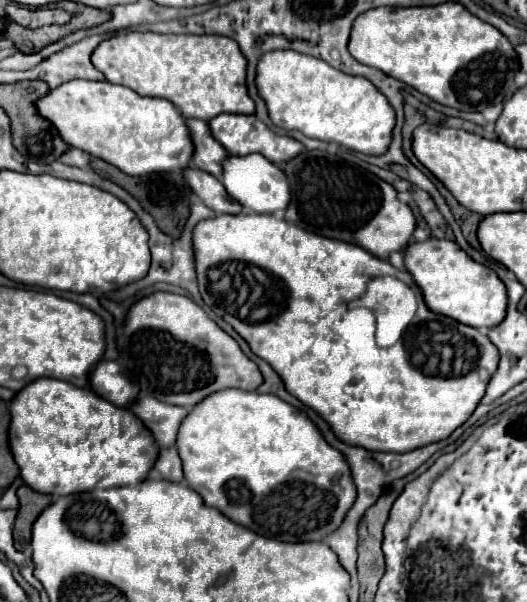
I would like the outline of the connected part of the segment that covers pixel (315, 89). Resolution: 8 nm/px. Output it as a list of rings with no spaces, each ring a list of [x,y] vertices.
[[[274,50],[260,58],[256,86],[266,100],[270,120],[278,128],[300,130],[308,138],[338,142],[340,146],[370,156],[388,152],[396,114],[386,96],[370,80],[334,70],[314,56],[294,50]]]

